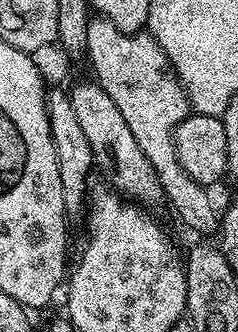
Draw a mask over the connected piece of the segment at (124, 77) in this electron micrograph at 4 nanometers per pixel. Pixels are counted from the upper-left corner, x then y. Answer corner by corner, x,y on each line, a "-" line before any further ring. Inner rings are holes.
94,16
86,29
85,57
90,58
98,86
112,96
112,104
120,108
120,116
124,116
132,136
136,136
136,144
140,144
144,156
148,156
148,164
152,164
162,185
165,201
170,201
183,224
195,230
198,236
210,236
213,230
215,233
220,226
220,214
214,211
211,191
192,180
192,176
180,168
176,156
174,129
191,113
191,108
182,81
158,41
149,32
126,34
107,18

